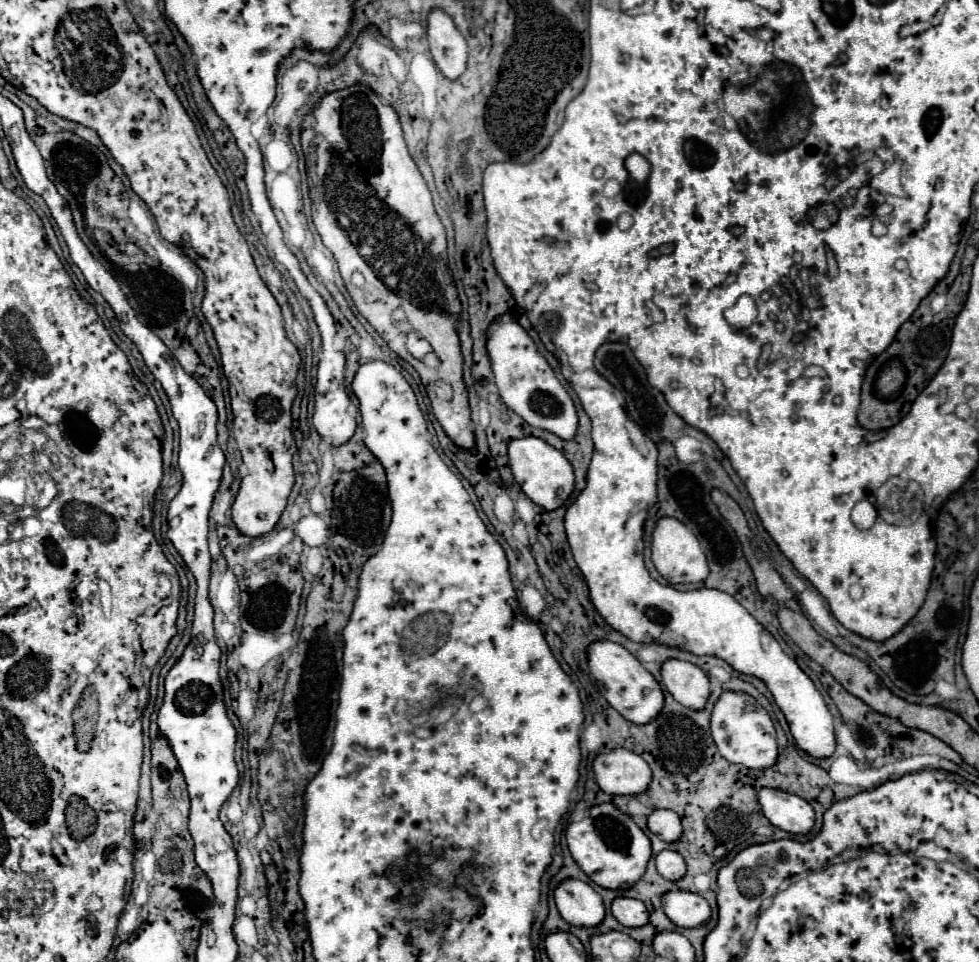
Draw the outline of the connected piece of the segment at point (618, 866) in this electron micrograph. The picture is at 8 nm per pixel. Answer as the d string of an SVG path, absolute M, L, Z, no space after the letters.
M612 803L594 805L586 811L582 821L570 823L566 829L566 843L580 869L594 883L606 889L622 889L634 885L652 855L650 839L644 835L644 831Z

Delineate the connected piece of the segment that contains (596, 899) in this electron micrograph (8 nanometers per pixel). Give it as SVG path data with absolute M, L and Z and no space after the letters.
M580 879L562 881L554 891L554 901L570 925L596 927L604 919L602 897Z

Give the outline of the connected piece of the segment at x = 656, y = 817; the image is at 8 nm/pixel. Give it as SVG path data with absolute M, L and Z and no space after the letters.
M654 809L648 815L648 829L658 835L662 841L678 841L682 835L680 817L670 809Z

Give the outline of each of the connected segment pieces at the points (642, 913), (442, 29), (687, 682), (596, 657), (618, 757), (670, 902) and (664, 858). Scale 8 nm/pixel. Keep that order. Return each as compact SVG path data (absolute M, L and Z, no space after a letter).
M616 897L612 901L612 915L624 927L642 927L648 923L648 911L644 903L630 897Z
M432 9L428 13L428 41L432 57L438 69L448 79L458 79L466 69L466 39L458 31L452 17L442 9Z
M668 659L664 661L660 675L668 693L684 707L698 709L706 705L706 699L710 695L710 683L706 673L694 663Z
M594 641L588 645L586 653L588 653L590 675L596 679L600 693L622 717L642 725L654 719L654 715L658 715L664 703L662 689L658 681L640 665L640 661L634 655L630 655L622 645L612 641Z
M624 747L596 755L592 769L600 789L610 795L636 795L638 791L646 791L646 783L650 783L646 761Z
M682 889L666 891L662 895L662 909L668 915L668 919L678 927L698 927L712 913L704 897Z
M664 849L664 851L660 851L656 855L656 869L658 869L658 873L664 879L676 881L676 879L680 879L686 873L686 863L684 863L684 859L682 859L680 853Z

